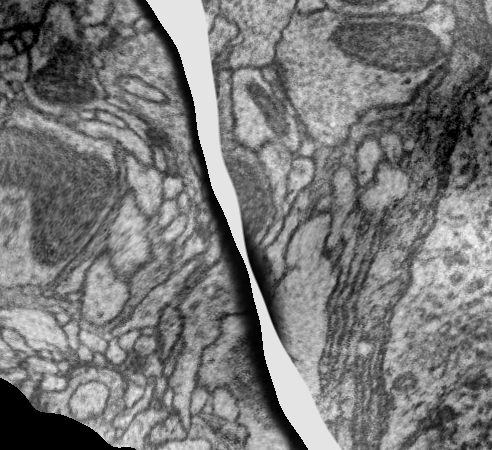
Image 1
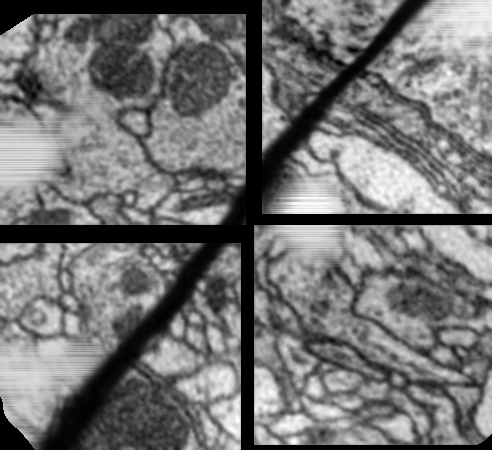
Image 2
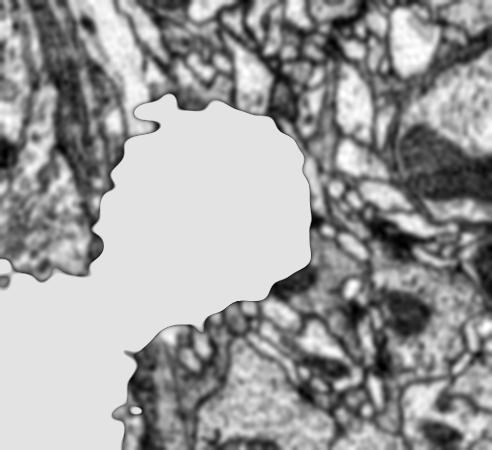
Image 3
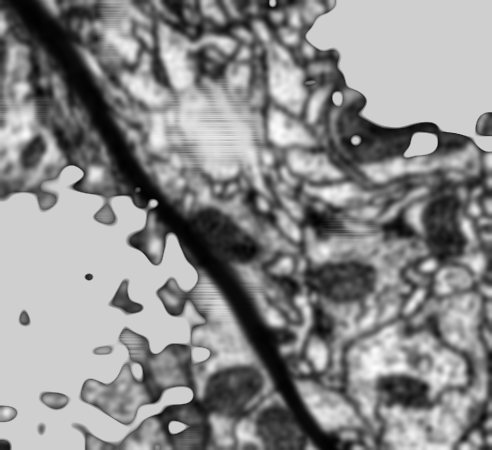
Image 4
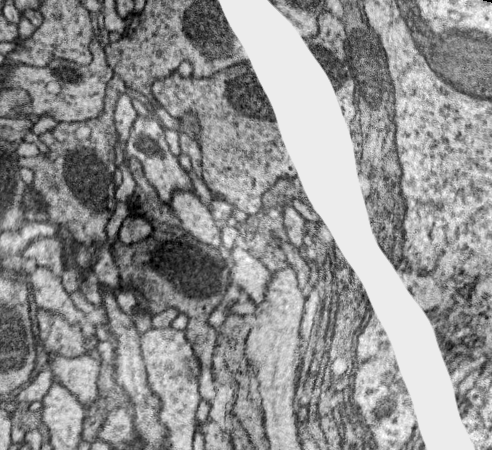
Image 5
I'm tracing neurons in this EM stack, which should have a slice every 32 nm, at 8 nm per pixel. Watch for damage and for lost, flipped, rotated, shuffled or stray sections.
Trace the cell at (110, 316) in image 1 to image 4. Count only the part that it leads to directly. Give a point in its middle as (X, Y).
(288, 85)

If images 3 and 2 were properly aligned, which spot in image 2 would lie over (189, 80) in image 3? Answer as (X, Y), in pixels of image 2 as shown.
(451, 316)

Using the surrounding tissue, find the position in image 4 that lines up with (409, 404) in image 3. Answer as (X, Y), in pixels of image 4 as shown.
(355, 357)

